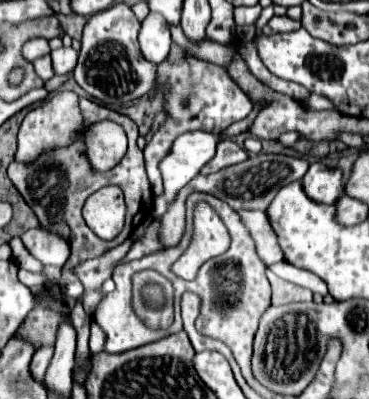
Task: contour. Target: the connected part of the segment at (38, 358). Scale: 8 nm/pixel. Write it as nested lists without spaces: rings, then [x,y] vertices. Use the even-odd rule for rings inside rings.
[[[44,346],[44,348],[38,348],[38,350],[34,352],[32,362],[30,362],[30,374],[32,374],[38,382],[44,378],[52,354],[54,354],[54,350],[52,350],[52,348],[46,348],[46,346]]]

